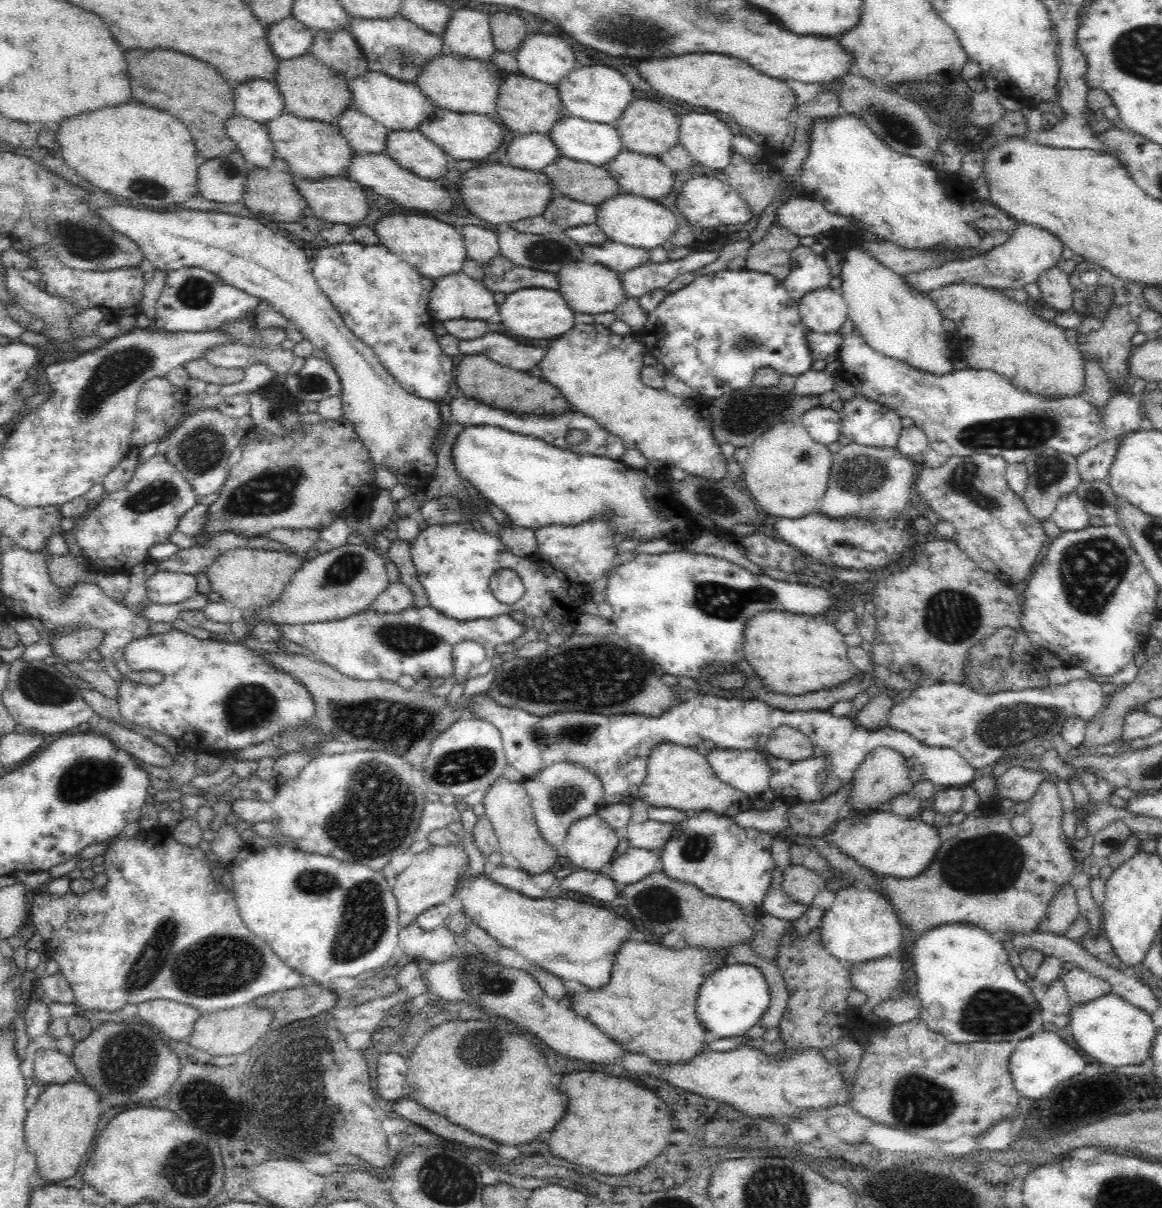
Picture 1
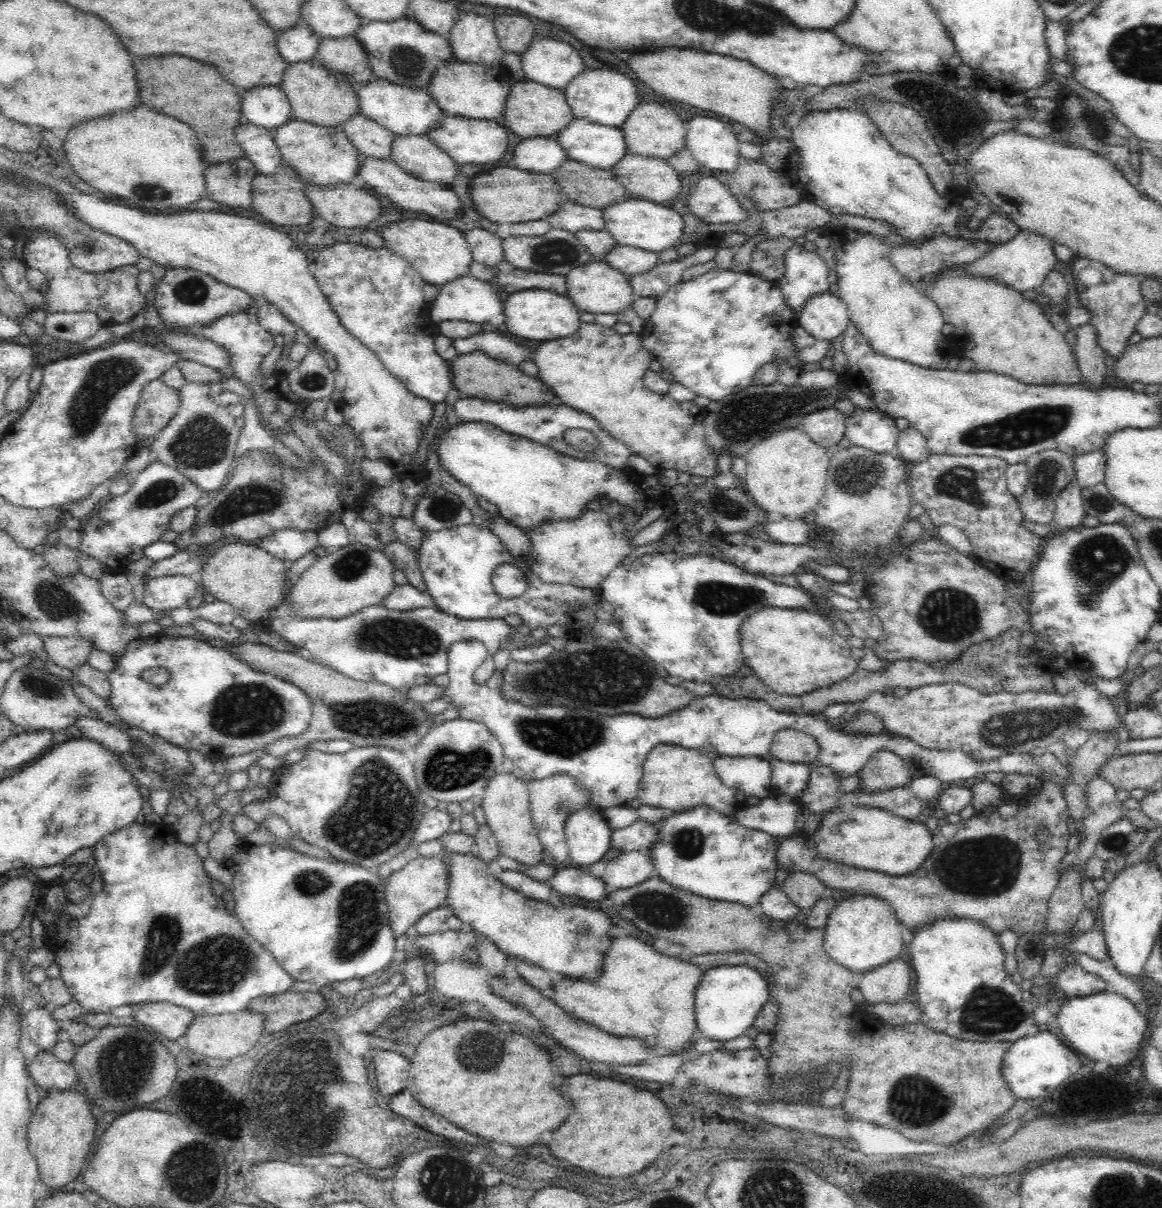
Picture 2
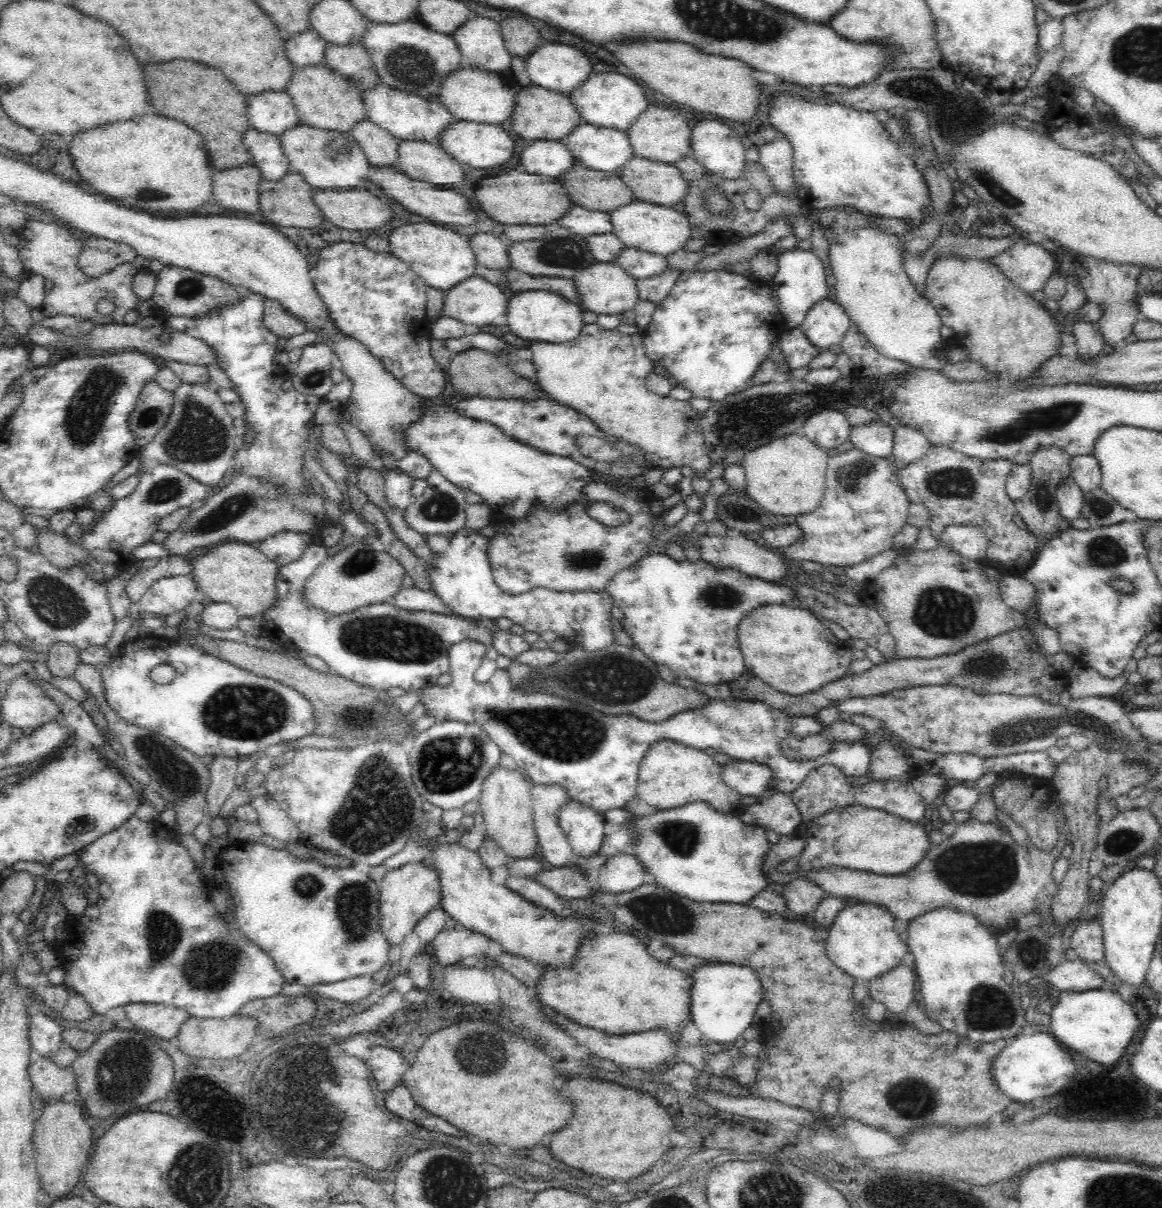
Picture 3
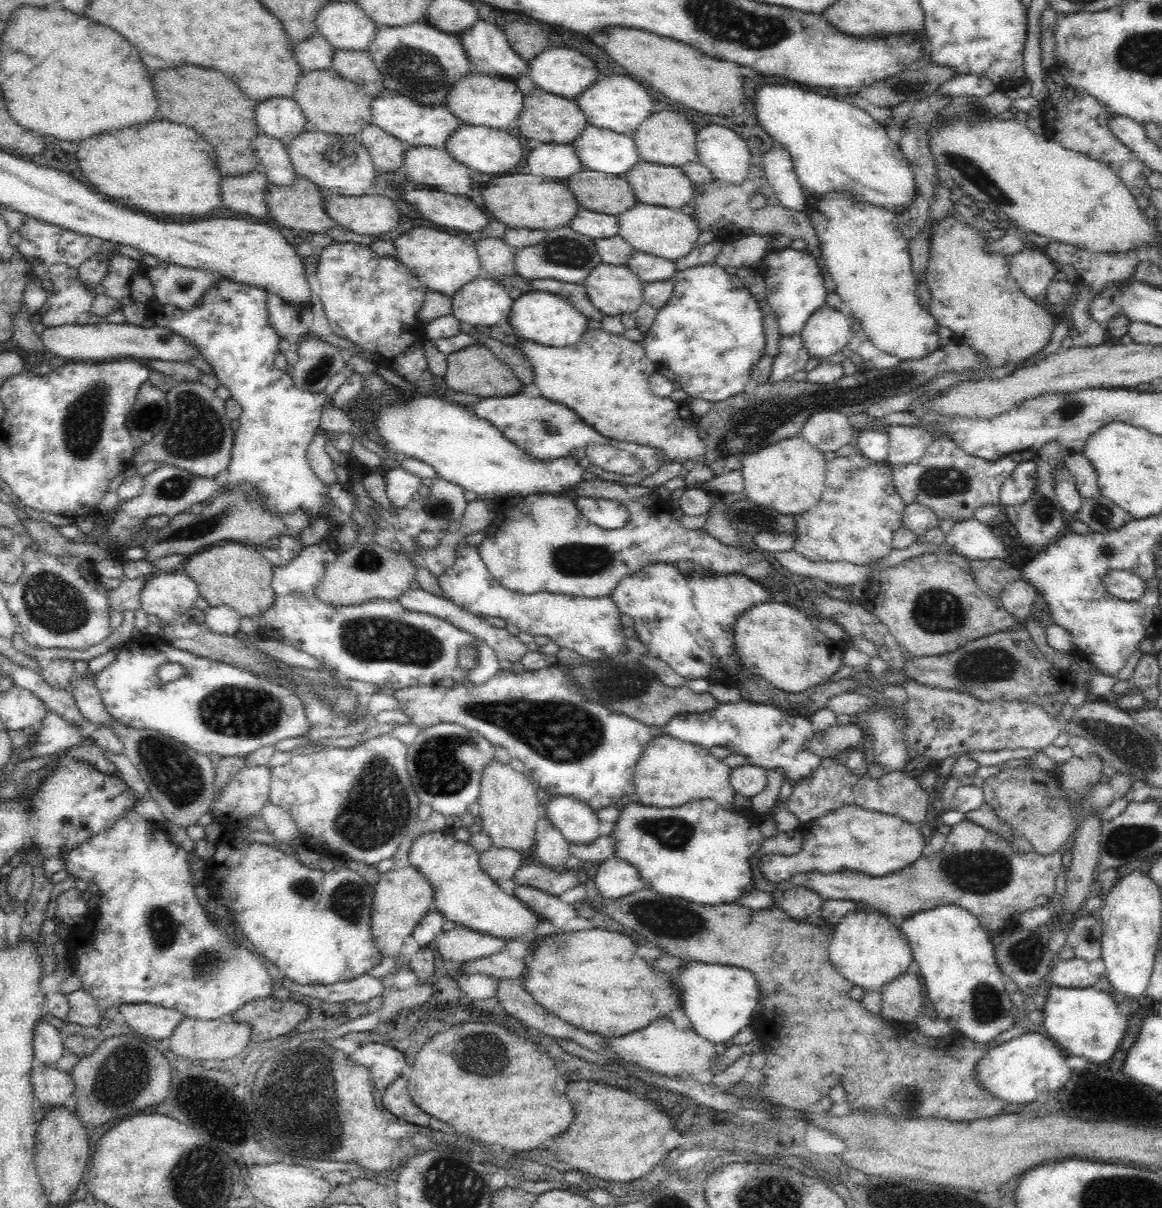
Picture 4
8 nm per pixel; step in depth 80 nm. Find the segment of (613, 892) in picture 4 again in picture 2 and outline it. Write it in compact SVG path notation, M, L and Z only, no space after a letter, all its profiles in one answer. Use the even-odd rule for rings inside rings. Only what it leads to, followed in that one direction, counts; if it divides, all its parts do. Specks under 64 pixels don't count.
M630 851L621 852L608 861L599 878L604 881L607 893L610 894L614 890L624 890L656 876L656 870L648 853Z

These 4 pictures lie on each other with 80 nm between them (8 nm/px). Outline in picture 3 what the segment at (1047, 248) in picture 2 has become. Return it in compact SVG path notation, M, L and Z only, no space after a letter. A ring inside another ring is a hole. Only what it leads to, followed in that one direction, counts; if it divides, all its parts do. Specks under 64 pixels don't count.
M1017 238L1011 249L993 256L991 261L1018 288L1034 296L1040 295L1046 281L1058 273L1054 253L1030 239Z

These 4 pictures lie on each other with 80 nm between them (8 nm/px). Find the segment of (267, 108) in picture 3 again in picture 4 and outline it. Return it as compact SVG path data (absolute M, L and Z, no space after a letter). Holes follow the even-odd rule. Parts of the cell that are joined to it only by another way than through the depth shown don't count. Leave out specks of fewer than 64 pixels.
M293 97L255 102L255 119L262 134L281 140L286 146L306 131L304 113Z

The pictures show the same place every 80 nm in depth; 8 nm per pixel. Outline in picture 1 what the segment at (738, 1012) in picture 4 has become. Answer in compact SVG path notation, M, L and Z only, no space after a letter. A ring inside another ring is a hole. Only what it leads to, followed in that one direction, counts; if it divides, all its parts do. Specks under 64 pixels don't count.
M729 962L714 970L700 985L696 1014L709 1037L741 1037L759 1024L758 1021L770 1004L770 998L768 982L756 966Z

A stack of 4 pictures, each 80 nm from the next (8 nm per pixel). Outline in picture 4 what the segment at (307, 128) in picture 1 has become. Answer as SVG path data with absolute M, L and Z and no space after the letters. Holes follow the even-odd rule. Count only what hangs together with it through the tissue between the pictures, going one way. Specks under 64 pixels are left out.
M304 131L287 144L296 174L317 184L328 195L362 196L375 193L378 174L368 149L358 136Z

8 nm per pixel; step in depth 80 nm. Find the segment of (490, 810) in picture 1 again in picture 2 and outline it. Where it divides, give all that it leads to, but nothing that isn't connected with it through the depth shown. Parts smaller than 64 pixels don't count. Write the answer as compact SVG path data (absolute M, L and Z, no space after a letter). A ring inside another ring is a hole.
M498 770L487 780L480 806L485 814L485 824L494 833L501 854L522 864L534 866L542 862L544 847L538 839L533 823L527 783L528 780L521 775Z

